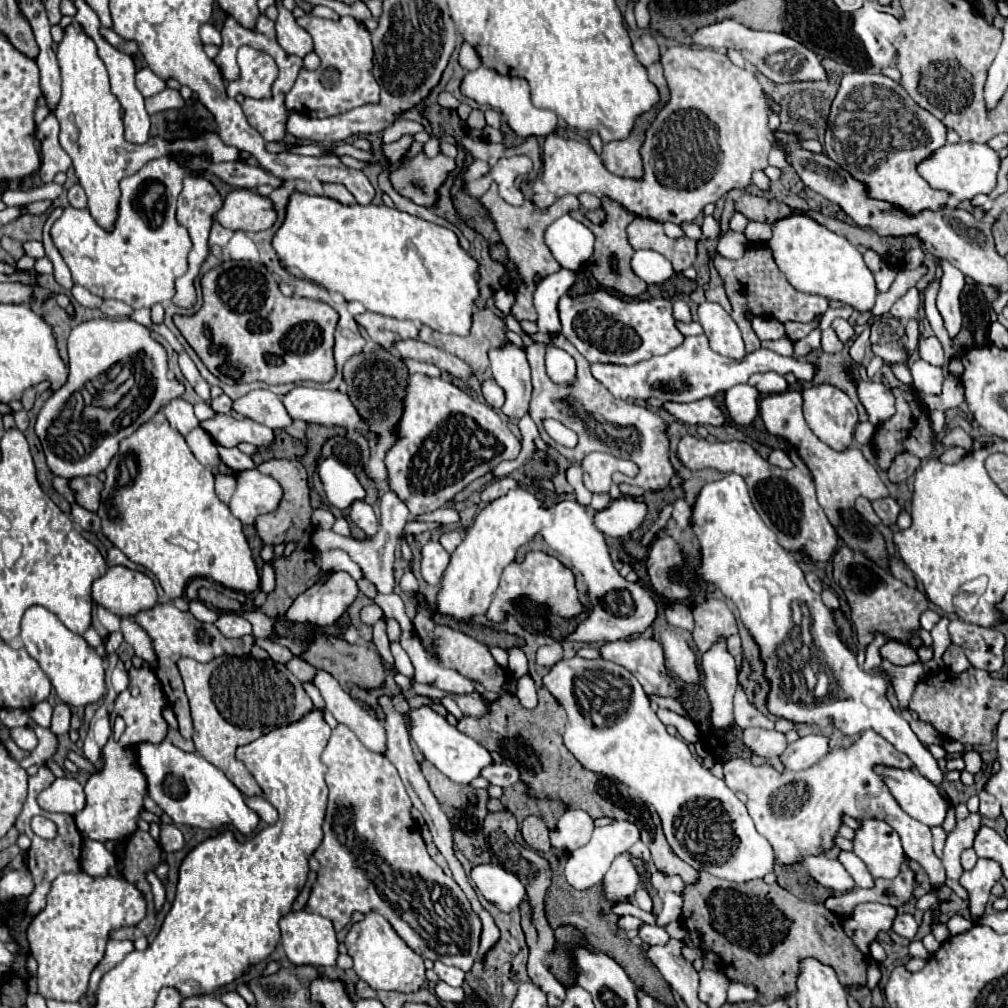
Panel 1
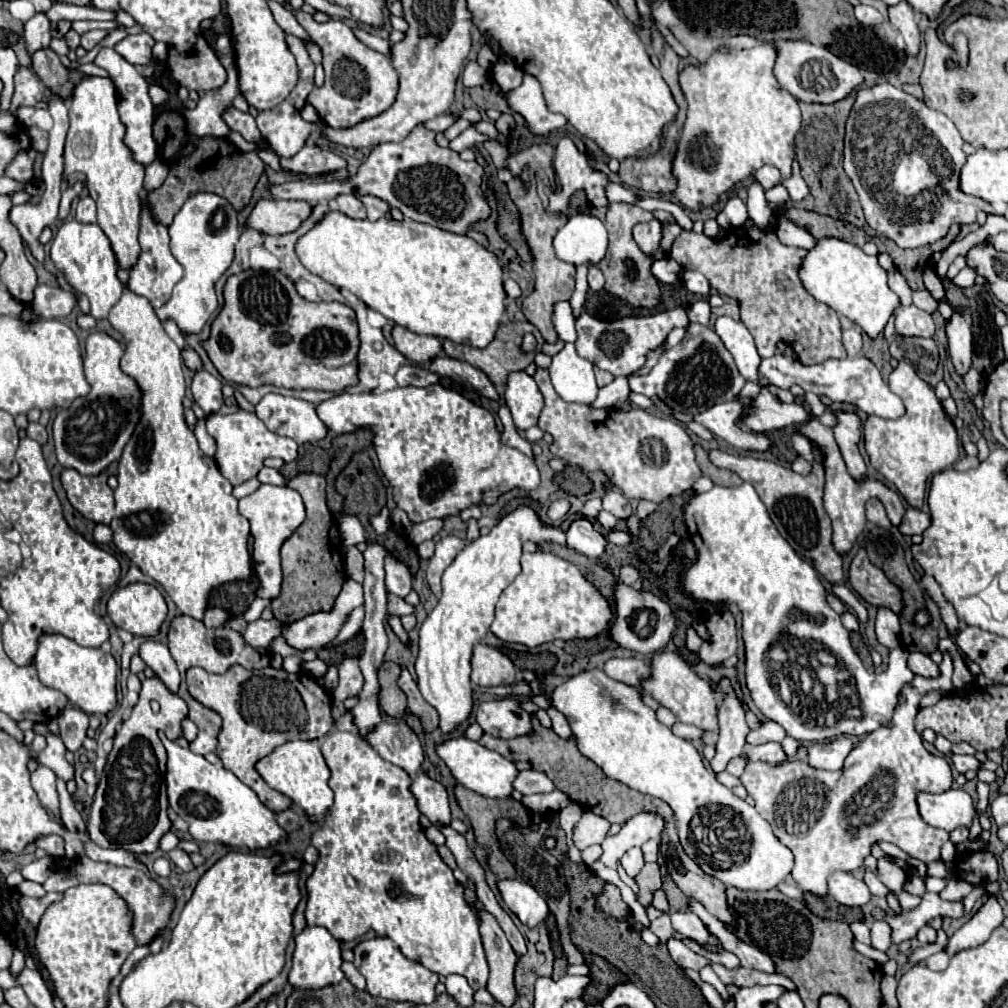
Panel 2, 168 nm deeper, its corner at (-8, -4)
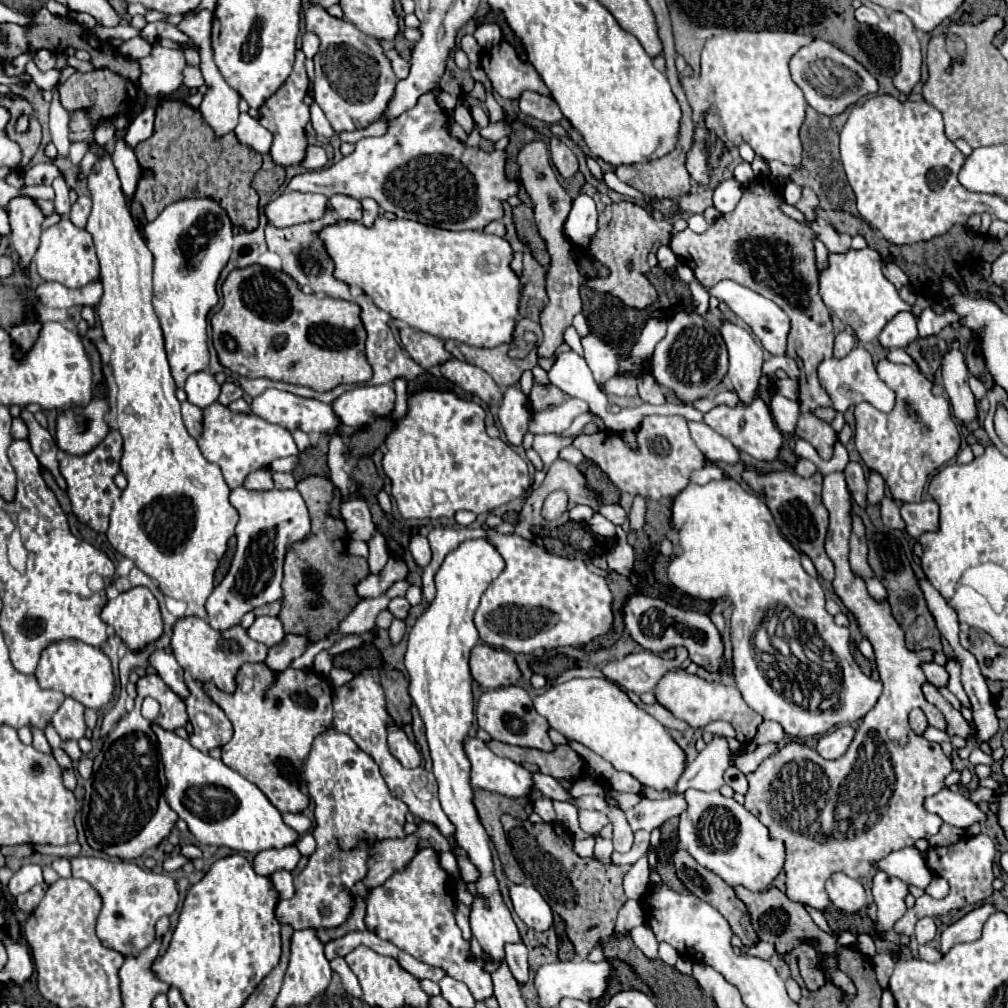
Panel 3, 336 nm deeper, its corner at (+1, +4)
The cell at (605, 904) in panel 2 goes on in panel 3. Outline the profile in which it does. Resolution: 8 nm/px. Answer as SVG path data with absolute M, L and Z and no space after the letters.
M518 822L508 830L508 842L532 886L564 920L566 936L570 938L576 954L586 958L600 938L614 932L616 914L628 900L622 888L622 880L630 866L604 866L596 858L580 858L572 850L572 836L556 822Z

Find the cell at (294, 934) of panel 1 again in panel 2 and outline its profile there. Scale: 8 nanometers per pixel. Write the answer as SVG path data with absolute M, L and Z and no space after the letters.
M305 928L295 938L295 952L293 952L293 968L289 974L289 984L297 990L319 990L331 984L339 984L343 980L341 972L341 948L339 940L335 940L329 930L325 928Z

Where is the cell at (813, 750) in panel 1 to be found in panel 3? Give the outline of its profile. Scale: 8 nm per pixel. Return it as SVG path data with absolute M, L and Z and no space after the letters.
M842 726L834 732L828 732L828 734L820 736L820 740L816 744L816 752L826 760L836 760L848 750L852 738L854 738L854 728Z

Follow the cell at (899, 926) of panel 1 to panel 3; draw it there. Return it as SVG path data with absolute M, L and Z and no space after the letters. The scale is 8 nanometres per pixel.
M920 918L916 922L916 932L914 932L918 944L926 944L936 936L936 924L932 918Z

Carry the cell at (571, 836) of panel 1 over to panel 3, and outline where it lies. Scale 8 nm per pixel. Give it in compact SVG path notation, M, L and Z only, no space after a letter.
M580 808L580 828L588 834L596 834L600 832L606 824L608 824L608 816L598 812L598 810L584 810Z

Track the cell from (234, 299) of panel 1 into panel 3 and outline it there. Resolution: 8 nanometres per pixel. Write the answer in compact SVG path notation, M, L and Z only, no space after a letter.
M246 266L236 268L228 274L222 284L222 308L212 316L212 344L218 354L218 362L246 378L270 378L280 382L290 382L298 386L308 386L318 392L332 390L338 384L358 384L372 378L372 368L364 356L366 332L360 322L360 306L348 300L338 300L330 296L304 294L298 284L284 272Z

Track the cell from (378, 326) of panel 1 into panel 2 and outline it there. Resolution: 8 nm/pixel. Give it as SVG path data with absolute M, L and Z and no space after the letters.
M403 326L393 328L393 340L397 350L401 350L401 354L405 354L415 364L429 364L443 352L441 340L437 340L435 336L421 336L405 330Z

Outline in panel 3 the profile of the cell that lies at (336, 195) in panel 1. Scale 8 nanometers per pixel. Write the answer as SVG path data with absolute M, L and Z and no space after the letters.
M334 194L330 198L330 206L338 212L342 220L356 220L360 222L362 218L362 204L356 198L348 198L344 194Z

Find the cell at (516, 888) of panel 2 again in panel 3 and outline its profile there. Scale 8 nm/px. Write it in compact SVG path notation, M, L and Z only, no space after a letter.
M510 884L508 892L510 892L510 900L514 904L514 912L522 918L522 922L528 928L542 932L552 926L552 910L534 886Z

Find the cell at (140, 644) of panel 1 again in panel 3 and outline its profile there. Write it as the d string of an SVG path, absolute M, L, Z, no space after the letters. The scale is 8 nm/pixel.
M154 650L150 656L148 656L148 664L158 672L158 676L166 682L166 686L176 692L178 696L186 698L188 696L188 688L182 680L182 668L178 666L176 658L166 652L166 650Z

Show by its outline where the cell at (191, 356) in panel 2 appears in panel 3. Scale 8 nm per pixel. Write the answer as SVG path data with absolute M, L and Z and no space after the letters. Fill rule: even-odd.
M184 198L180 202L172 202L172 206L166 206L160 216L154 222L148 222L144 226L144 234L148 238L146 246L154 254L154 312L160 318L168 362L172 368L172 376L176 380L178 388L184 388L184 382L190 374L206 370L208 368L208 346L206 346L206 318L212 306L218 302L216 294L216 280L226 266L230 252L232 252L232 222L226 214L226 210L212 198ZM186 248L194 250L192 254L186 254Z

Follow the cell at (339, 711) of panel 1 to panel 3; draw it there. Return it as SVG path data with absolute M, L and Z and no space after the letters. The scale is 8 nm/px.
M388 722L388 748L390 748L390 754L394 758L398 758L398 762L404 768L420 766L418 748L408 740L408 736L402 730L402 726L398 726L396 722Z

